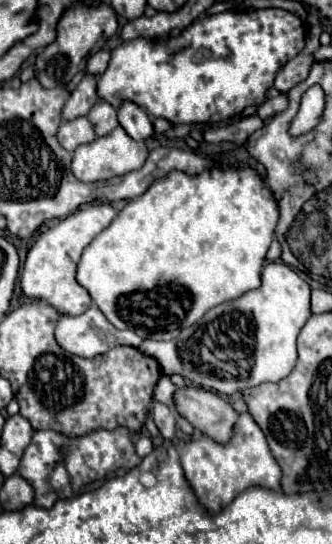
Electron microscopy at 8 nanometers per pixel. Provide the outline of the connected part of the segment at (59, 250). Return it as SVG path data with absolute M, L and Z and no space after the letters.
M95 203L75 211L73 215L61 219L55 227L43 231L27 253L25 269L21 275L21 291L31 299L47 301L59 311L59 315L77 317L87 311L87 307L91 305L91 297L75 281L75 269L85 247L115 219L115 215L117 211L109 203Z

